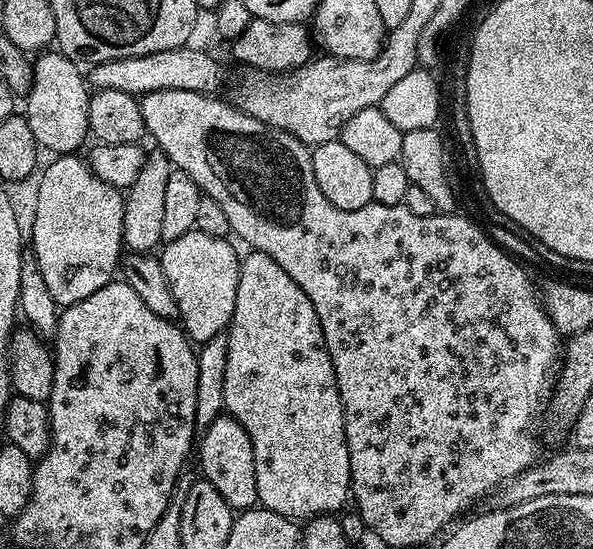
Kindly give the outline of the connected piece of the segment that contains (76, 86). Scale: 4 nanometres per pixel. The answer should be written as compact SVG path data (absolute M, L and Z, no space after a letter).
M47 50L36 55L31 70L31 89L27 91L25 115L29 122L29 130L33 130L33 138L38 142L40 149L51 151L51 154L75 154L80 151L83 139L88 139L87 119L89 118L89 95L85 76L79 73L80 65L63 55L58 50Z

